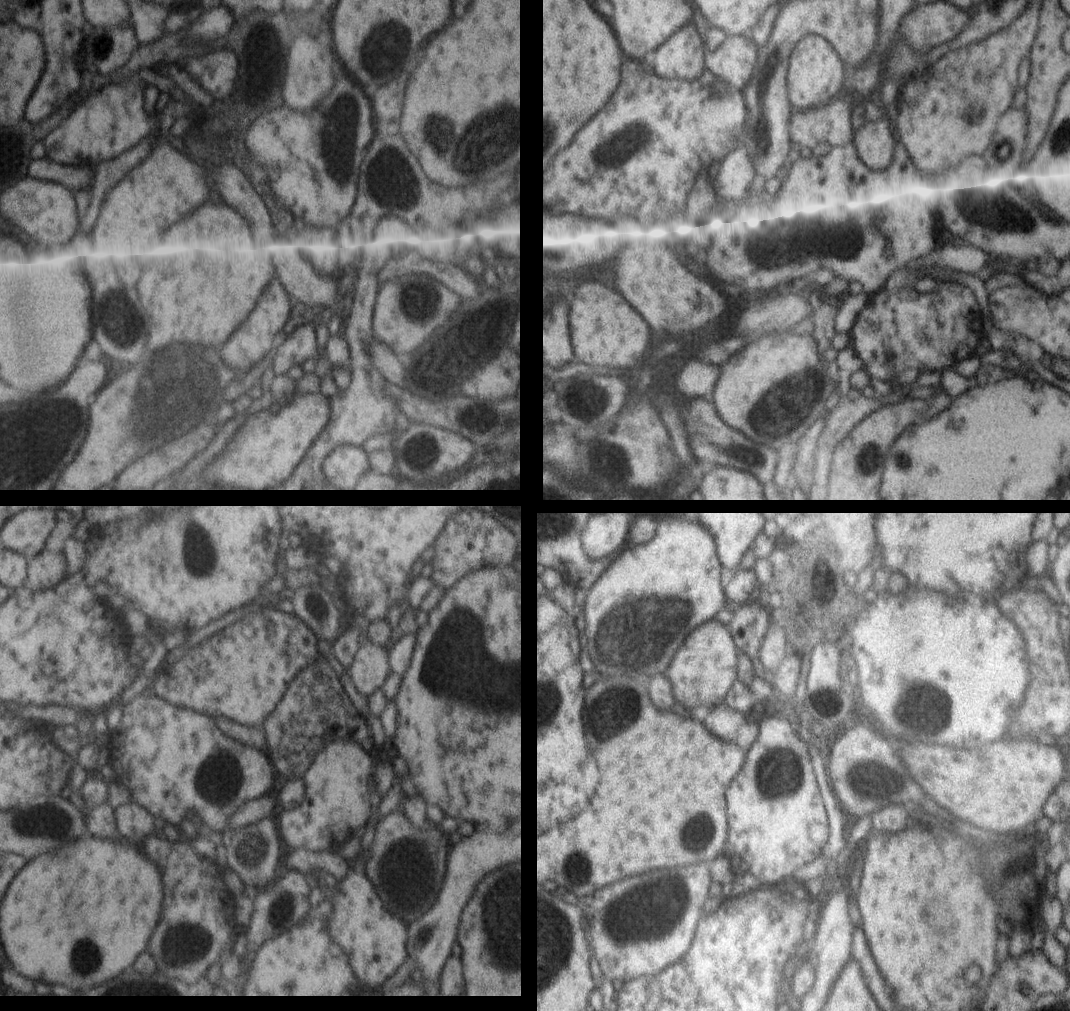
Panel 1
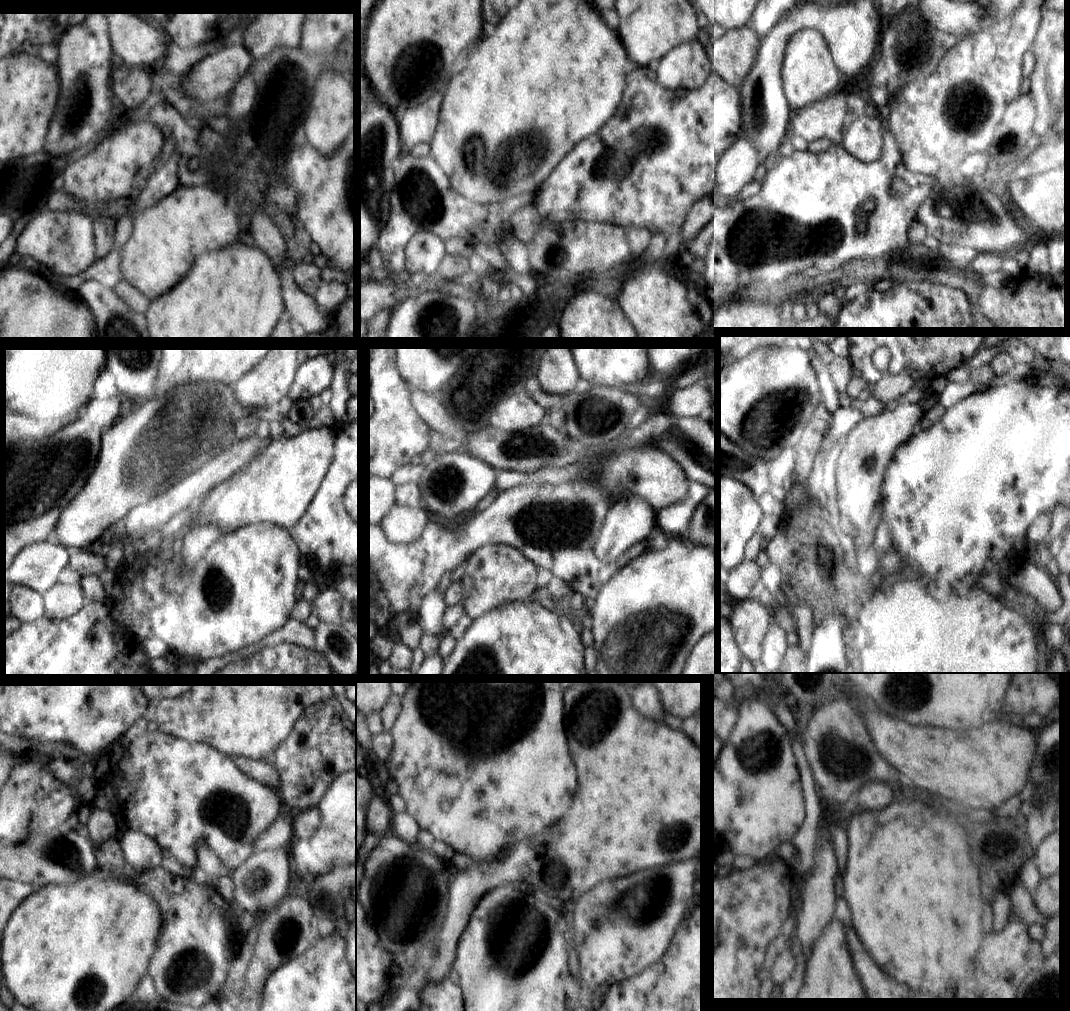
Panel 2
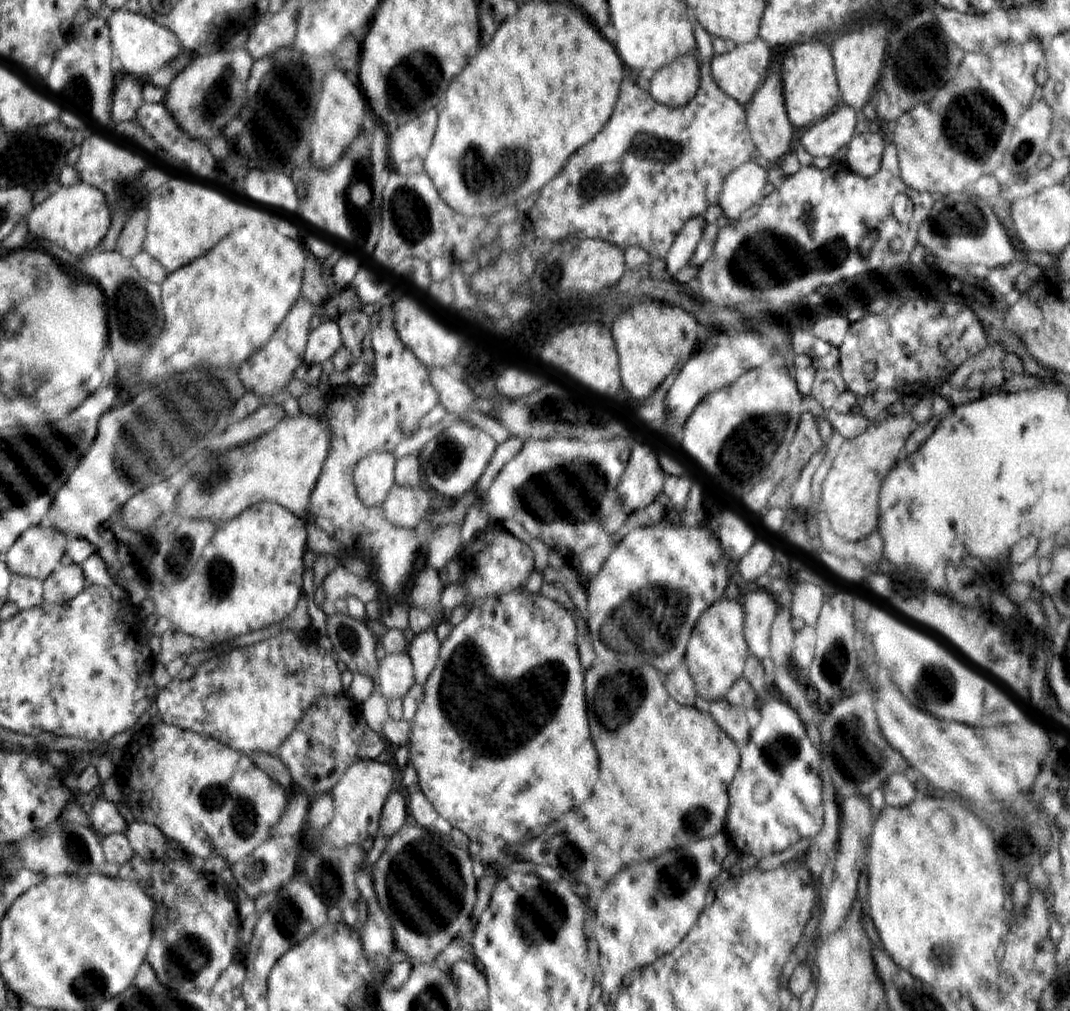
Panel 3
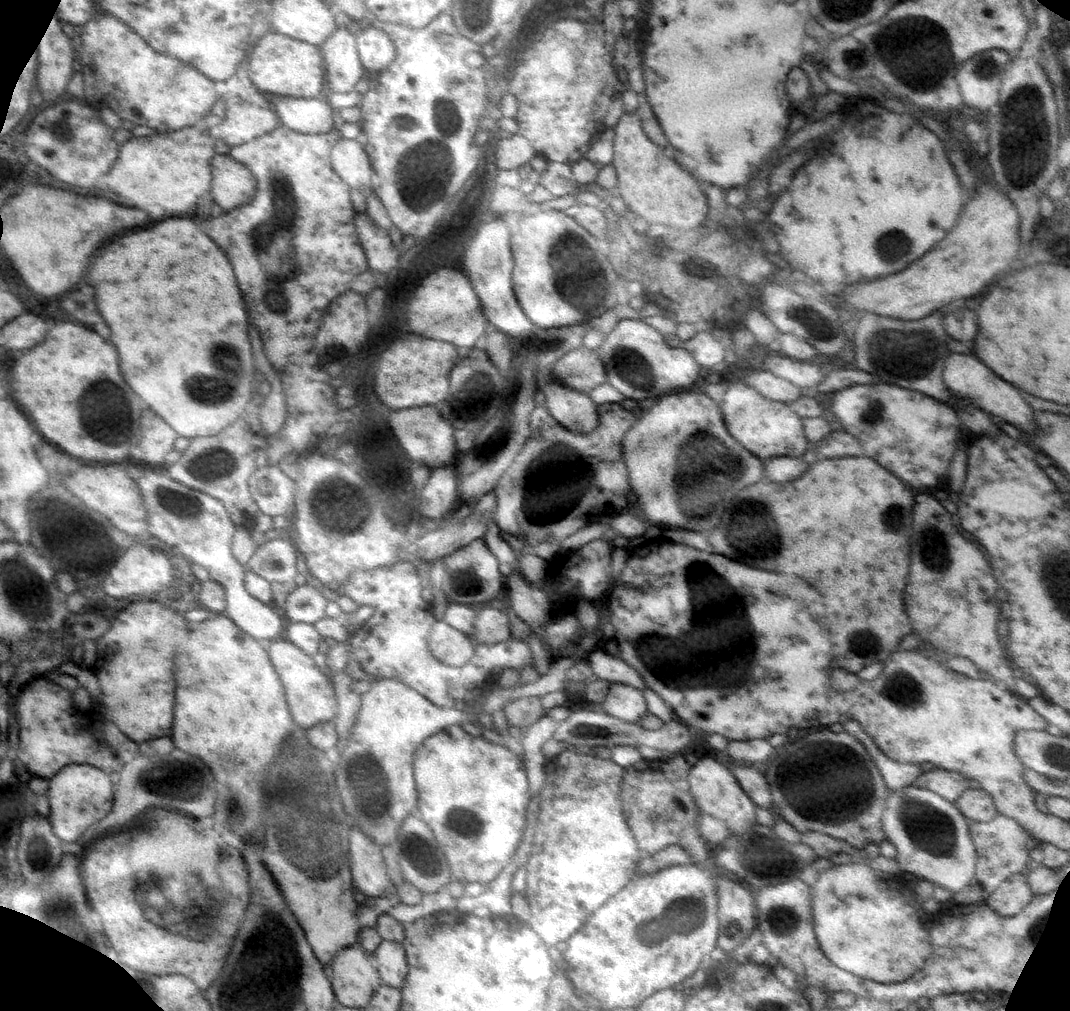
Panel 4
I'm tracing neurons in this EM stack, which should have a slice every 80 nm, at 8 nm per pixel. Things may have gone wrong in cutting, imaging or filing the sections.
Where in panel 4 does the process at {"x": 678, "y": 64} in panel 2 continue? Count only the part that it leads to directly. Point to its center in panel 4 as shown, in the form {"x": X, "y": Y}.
{"x": 234, "y": 185}

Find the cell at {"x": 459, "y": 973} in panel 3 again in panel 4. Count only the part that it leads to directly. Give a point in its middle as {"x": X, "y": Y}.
{"x": 951, "y": 784}

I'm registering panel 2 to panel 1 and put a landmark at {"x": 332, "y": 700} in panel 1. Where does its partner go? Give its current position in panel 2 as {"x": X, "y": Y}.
{"x": 337, "y": 727}

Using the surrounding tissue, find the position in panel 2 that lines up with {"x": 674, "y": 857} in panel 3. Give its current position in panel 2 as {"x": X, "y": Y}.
{"x": 655, "y": 874}

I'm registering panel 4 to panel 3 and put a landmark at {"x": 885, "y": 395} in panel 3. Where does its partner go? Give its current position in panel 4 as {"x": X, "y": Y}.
{"x": 593, "y": 134}

